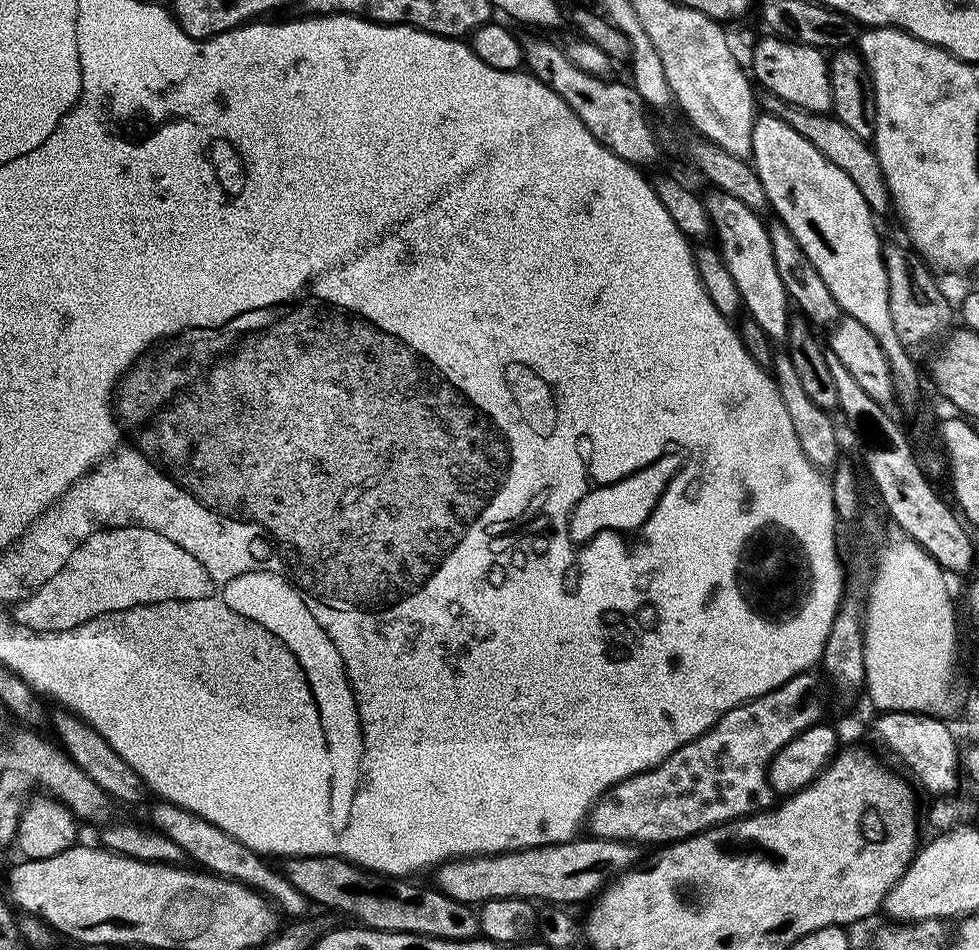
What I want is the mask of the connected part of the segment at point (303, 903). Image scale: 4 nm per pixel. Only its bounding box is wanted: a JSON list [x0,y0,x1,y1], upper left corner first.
[149,801,310,918]

